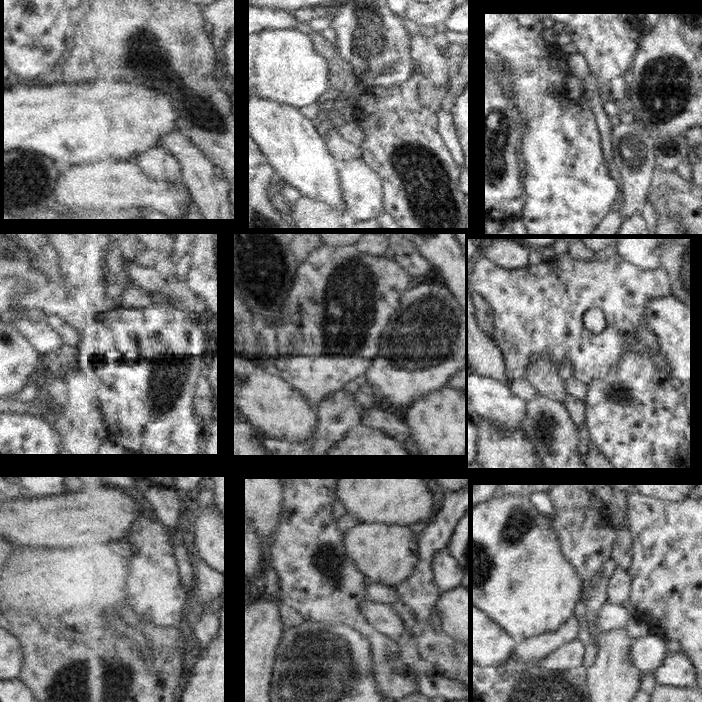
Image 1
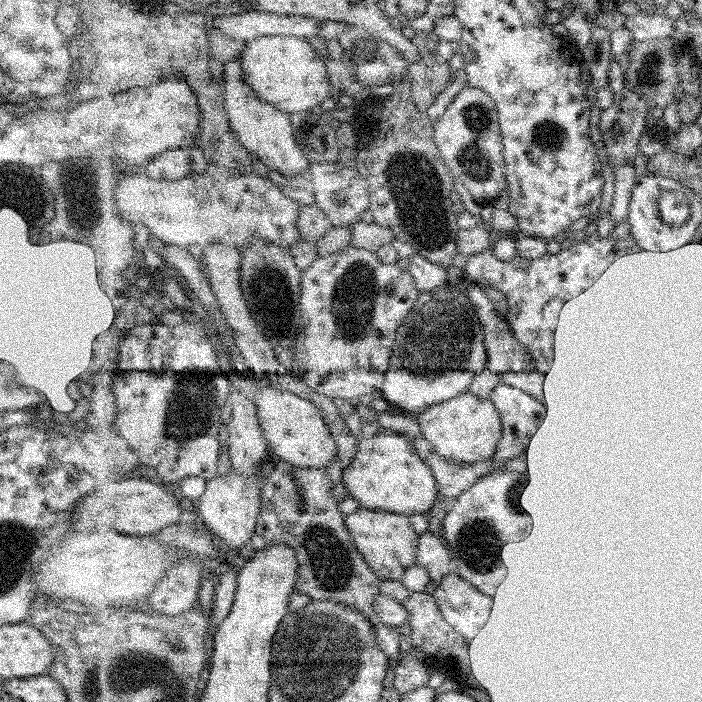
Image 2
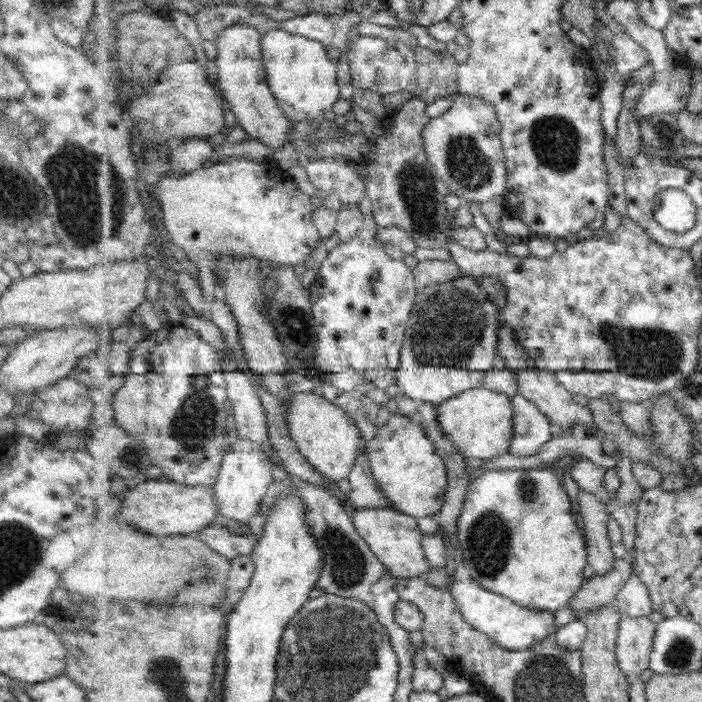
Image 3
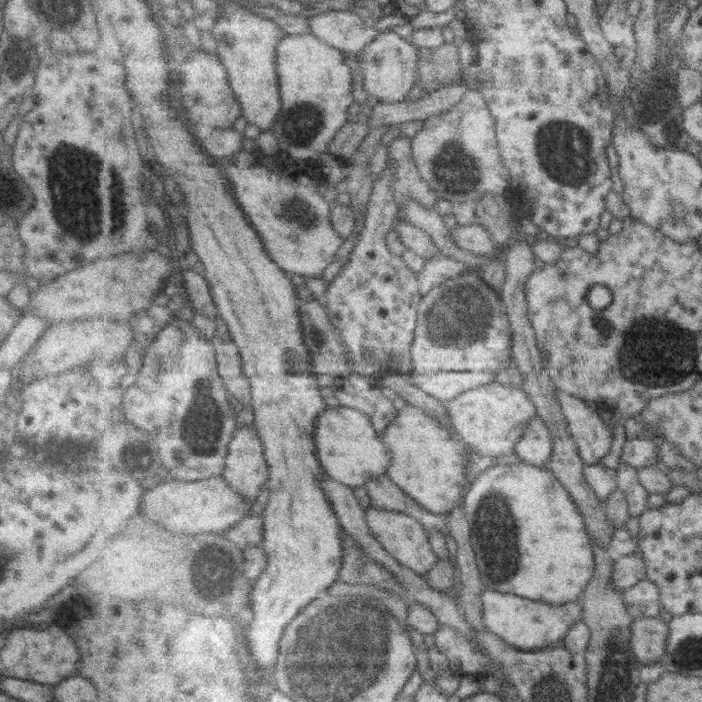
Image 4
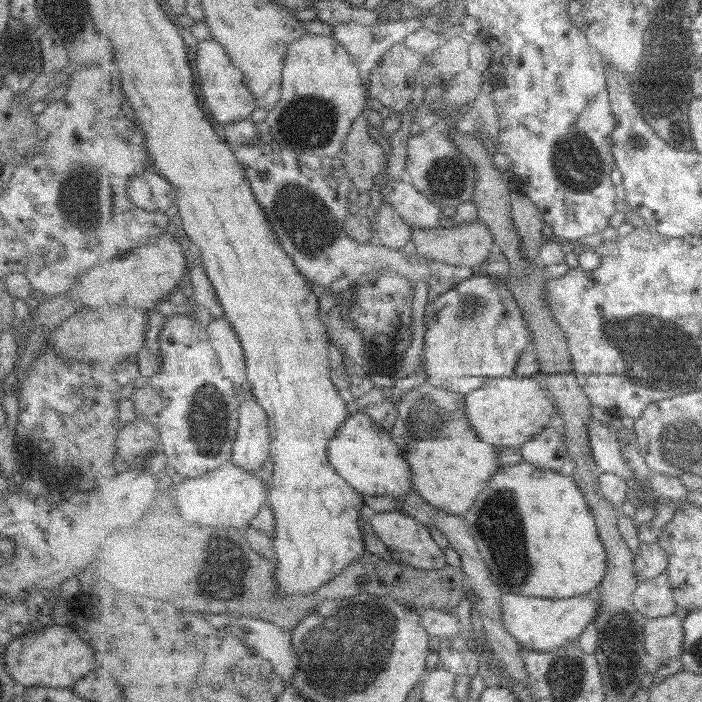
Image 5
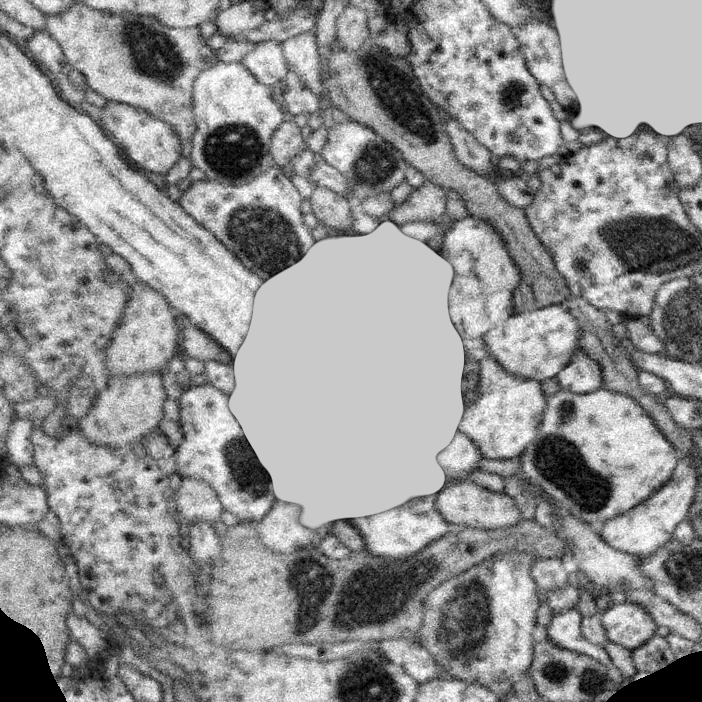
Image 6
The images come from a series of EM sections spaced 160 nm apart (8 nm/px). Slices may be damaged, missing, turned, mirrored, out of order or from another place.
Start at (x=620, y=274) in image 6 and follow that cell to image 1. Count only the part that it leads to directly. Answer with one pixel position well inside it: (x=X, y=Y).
(x=540, y=310)

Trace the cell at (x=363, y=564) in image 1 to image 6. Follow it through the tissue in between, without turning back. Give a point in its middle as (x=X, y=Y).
(x=465, y=504)

